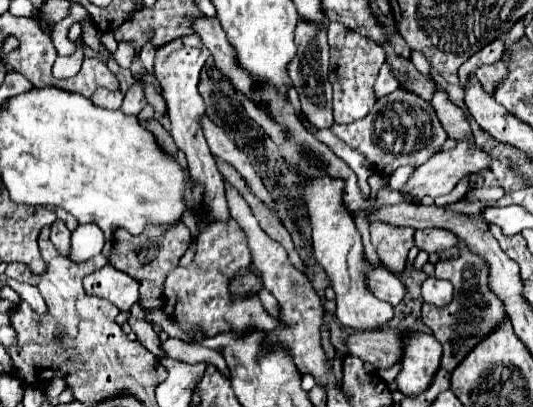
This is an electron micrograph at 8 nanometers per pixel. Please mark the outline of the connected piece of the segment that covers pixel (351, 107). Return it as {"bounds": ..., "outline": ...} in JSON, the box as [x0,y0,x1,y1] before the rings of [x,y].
{"bounds":[327,22,385,124],"outline":[[[329,22],[327,34],[331,46],[329,82],[333,86],[333,120],[337,124],[351,124],[369,114],[369,110],[377,102],[373,84],[377,80],[381,64],[385,62],[385,50],[375,40],[347,28],[341,22]]]}

